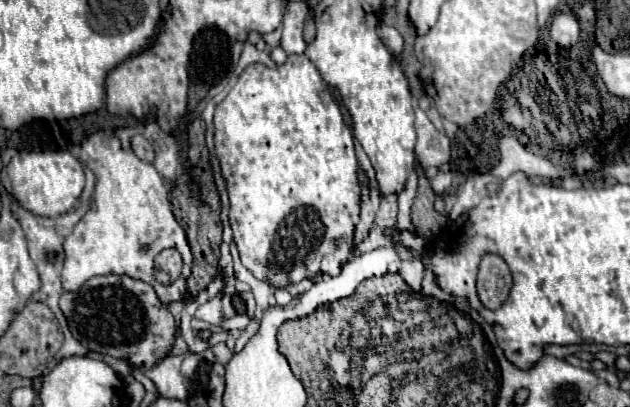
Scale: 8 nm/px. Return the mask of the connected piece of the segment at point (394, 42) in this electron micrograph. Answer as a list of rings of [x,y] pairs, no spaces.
[[[382,22],[382,24],[378,26],[378,34],[380,34],[382,42],[388,46],[388,50],[390,50],[394,56],[400,56],[400,54],[402,54],[402,50],[404,50],[404,38],[402,38],[402,34],[400,34],[396,28],[386,26],[386,24]]]

